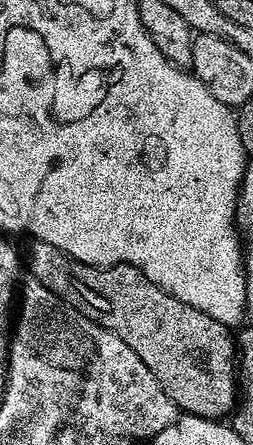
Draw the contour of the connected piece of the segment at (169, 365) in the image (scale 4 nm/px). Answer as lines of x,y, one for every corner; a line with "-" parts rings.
40,239
30,245
31,252
25,255
25,266
33,278
61,297
61,301
77,308
85,318
121,337
121,341
125,341
125,345
145,361
149,373
157,377
157,385
161,385
169,401
173,401
180,412
217,420
234,412
237,406
237,339
232,328
209,317
203,309
193,309
193,305
177,301
177,297
165,293
165,289
149,281
149,277
133,265
119,263
115,267
94,267
69,257
61,249

